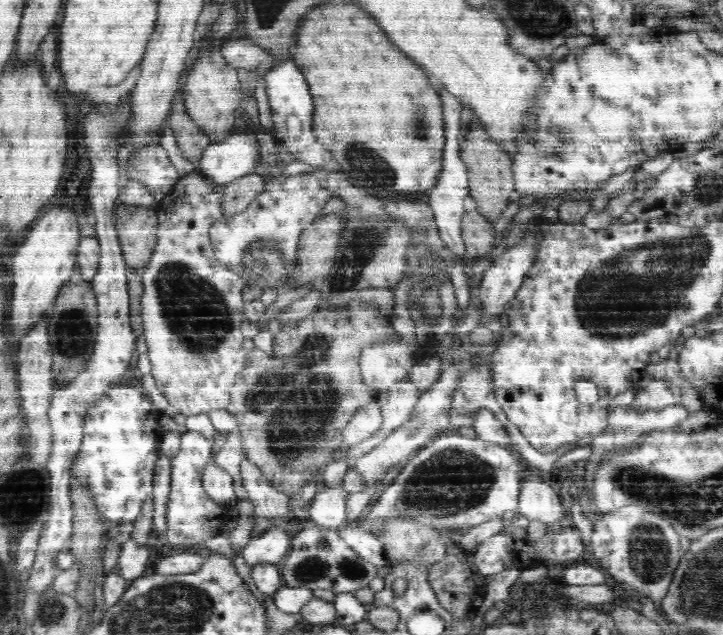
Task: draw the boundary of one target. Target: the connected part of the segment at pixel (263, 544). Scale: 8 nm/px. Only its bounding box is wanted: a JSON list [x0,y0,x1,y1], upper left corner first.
[243,527,292,569]

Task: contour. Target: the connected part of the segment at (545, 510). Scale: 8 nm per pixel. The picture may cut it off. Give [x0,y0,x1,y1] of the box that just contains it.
[517,468,568,526]

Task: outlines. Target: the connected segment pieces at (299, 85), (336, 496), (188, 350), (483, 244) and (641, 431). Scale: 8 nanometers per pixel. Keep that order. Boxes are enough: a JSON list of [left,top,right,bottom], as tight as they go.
[[264,58,333,167],[310,486,348,528],[141,174,252,416],[460,210,495,260],[590,404,690,462]]

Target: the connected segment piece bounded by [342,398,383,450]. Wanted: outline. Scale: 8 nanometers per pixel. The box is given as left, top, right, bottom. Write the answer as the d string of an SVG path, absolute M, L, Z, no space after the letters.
M372 398L370 402L364 403L352 416L352 420L348 422L342 429L342 438L344 438L344 446L346 450L356 443L365 441L375 432L380 430L383 418L381 413L382 399Z

